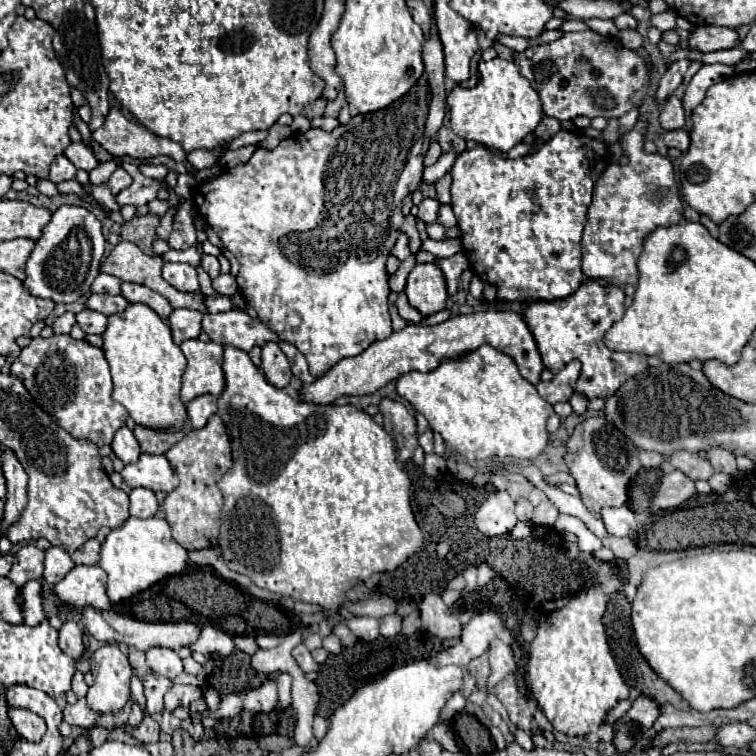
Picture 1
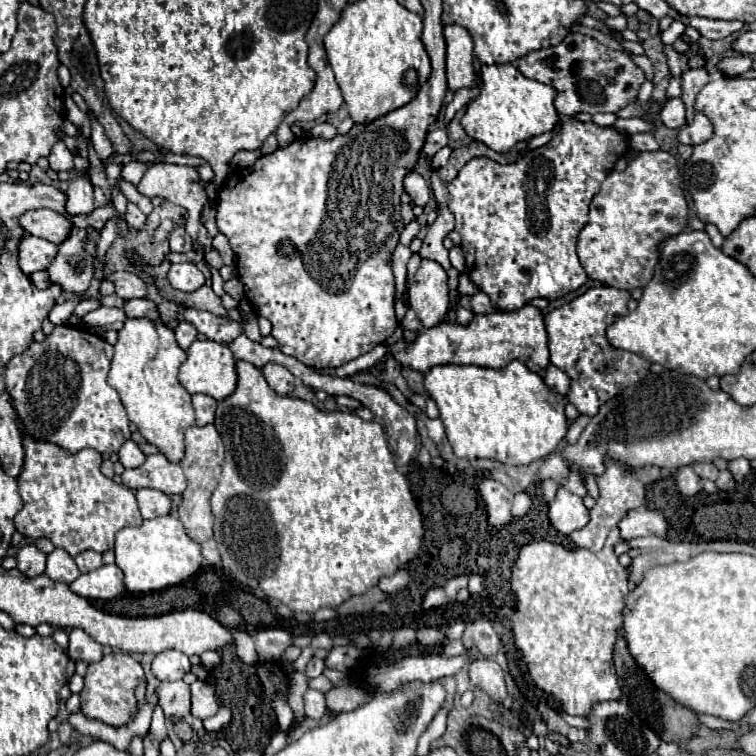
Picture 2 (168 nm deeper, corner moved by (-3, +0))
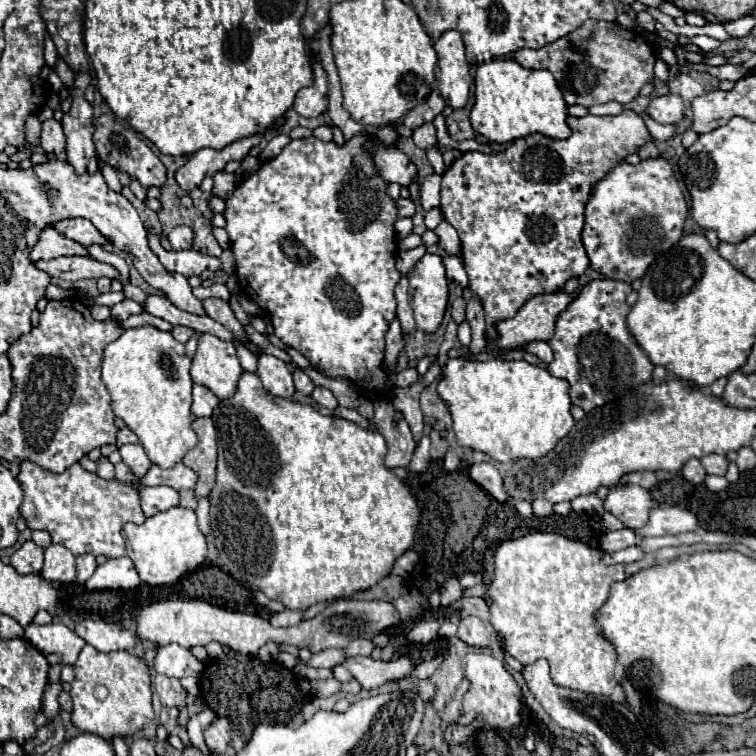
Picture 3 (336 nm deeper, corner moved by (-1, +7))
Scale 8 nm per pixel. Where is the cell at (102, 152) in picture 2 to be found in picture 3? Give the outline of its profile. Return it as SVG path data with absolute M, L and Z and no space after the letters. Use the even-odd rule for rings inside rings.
M99 162L99 166L101 166L101 172L103 172L103 178L105 178L105 182L109 184L109 188L113 190L113 192L121 192L121 182L119 182L119 176L117 176L117 172L111 168L111 166L105 166L105 162Z

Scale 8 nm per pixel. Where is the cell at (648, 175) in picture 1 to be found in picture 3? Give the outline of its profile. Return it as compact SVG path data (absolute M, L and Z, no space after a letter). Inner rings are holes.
M653 158L639 164L621 164L613 168L601 182L595 184L595 192L589 198L585 208L585 226L583 226L583 244L591 260L591 268L607 278L633 282L643 278L649 264L665 250L669 250L683 234L683 224L687 218L687 202L675 180L673 168L665 158Z

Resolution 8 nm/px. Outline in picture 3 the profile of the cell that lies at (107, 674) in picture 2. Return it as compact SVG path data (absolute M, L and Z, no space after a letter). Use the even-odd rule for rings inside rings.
M85 646L73 664L75 680L71 682L71 700L73 712L71 722L81 732L97 734L105 740L115 736L127 738L139 730L145 730L153 720L151 706L151 676L147 662L141 656L133 656L125 650L119 652L97 652L93 646ZM97 684L105 684L109 688L107 700L97 700L93 690Z

